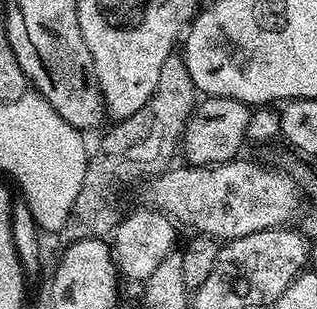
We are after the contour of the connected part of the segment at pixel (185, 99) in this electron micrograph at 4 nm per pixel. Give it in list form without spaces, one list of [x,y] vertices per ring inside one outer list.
[[[174,53],[165,59],[160,78],[157,79],[157,87],[145,106],[135,111],[132,116],[118,120],[102,137],[96,149],[94,146],[88,158],[85,181],[81,183],[65,227],[61,227],[57,233],[38,234],[37,257],[41,266],[49,269],[57,265],[64,251],[74,242],[93,238],[102,240],[114,232],[121,220],[121,213],[111,209],[117,199],[115,193],[121,184],[125,185],[143,177],[155,177],[172,164],[171,159],[175,153],[177,155],[183,129],[196,104],[197,90],[194,81],[182,56]]]

